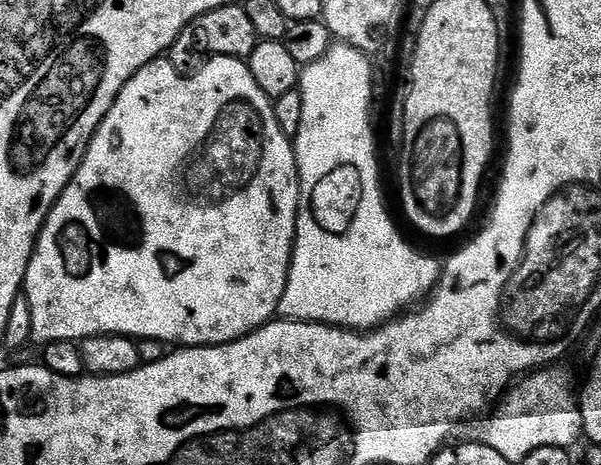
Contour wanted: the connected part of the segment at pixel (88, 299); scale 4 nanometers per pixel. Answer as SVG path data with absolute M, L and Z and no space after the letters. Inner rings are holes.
M212 57L204 66L191 75L185 75L176 70L171 61L157 59L146 63L122 87L116 96L116 102L96 128L92 141L88 145L86 155L78 167L70 183L56 200L56 206L48 212L44 227L40 230L40 238L36 241L36 250L28 260L28 270L22 286L23 296L30 303L30 319L32 320L32 341L47 343L51 341L72 341L79 343L86 337L117 333L123 337L143 339L146 341L162 341L169 347L203 347L205 345L225 345L237 341L247 333L260 329L277 316L280 300L286 291L288 268L292 262L292 245L296 241L296 224L300 210L300 176L296 162L296 146L293 138L282 135L282 127L278 127L278 119L274 119L272 110L273 98L258 87L254 75L250 75L247 60L238 57ZM232 97L248 97L260 113L264 113L265 123L270 123L268 129L268 154L264 157L264 169L260 169L260 177L256 177L256 185L236 197L236 201L228 201L228 205L220 205L220 209L200 209L200 205L184 205L180 197L176 197L176 188L170 179L170 159L188 154L188 149L208 133L208 125L212 125L212 117L216 117L216 109L224 105L224 101L232 101Z

